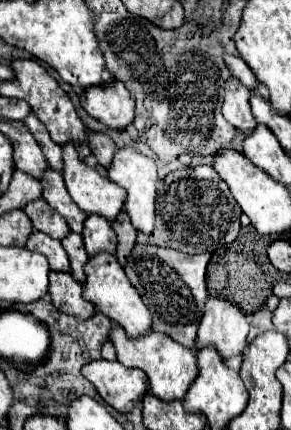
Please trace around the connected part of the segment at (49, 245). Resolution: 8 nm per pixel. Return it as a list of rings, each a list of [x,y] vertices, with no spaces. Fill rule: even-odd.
[[[33,231],[27,241],[27,249],[43,253],[49,261],[51,271],[69,271],[69,257],[67,257],[61,241],[53,239],[41,231]]]

